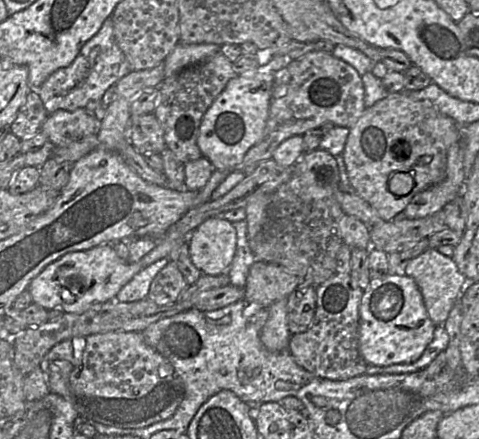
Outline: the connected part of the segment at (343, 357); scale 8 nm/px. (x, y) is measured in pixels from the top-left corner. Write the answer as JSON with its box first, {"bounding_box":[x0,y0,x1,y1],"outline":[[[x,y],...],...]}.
{"bounding_box":[288,273,368,381],"outline":[[[335,273],[316,287],[315,315],[308,330],[292,335],[288,349],[300,367],[315,376],[344,381],[363,375],[368,367],[359,350],[359,310],[363,291],[347,273]]]}

